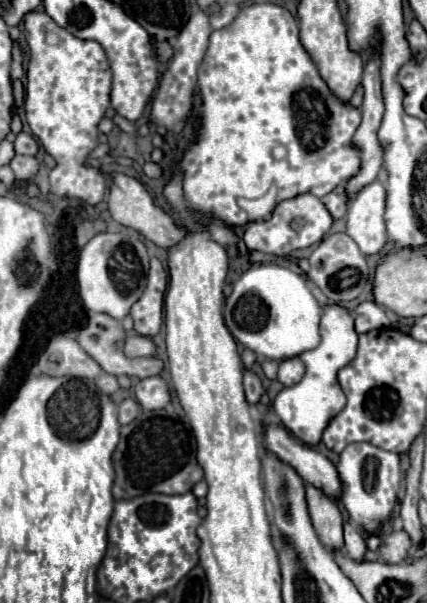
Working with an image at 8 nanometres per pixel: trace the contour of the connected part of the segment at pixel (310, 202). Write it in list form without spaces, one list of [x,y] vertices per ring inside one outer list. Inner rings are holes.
[[[297,195],[293,199],[281,201],[273,217],[269,221],[253,221],[247,225],[243,233],[243,241],[249,251],[263,251],[263,253],[275,253],[275,255],[289,255],[297,249],[311,247],[323,239],[323,235],[331,229],[333,217],[329,215],[323,201],[315,195]]]

